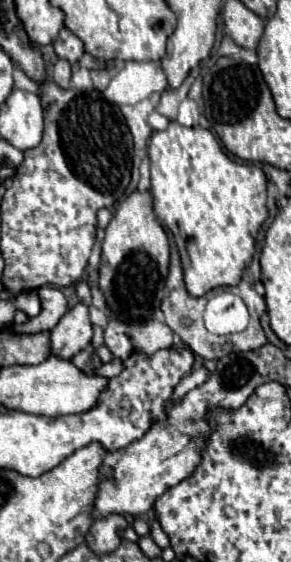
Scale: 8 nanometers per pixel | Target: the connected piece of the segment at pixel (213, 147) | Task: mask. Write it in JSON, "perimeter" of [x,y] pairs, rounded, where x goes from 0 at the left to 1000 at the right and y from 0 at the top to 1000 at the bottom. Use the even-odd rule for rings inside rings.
{"perimeter":[[[591,215],[577,230],[536,233],[515,244],[515,304],[522,304],[522,351],[529,379],[570,400],[605,429],[639,518],[660,528],[694,528],[742,511],[797,511],[832,496],[832,482],[859,472],[873,454],[873,422],[921,386],[914,329],[921,319],[880,294],[818,290],[777,279],[742,244],[701,226],[625,226]]]}

